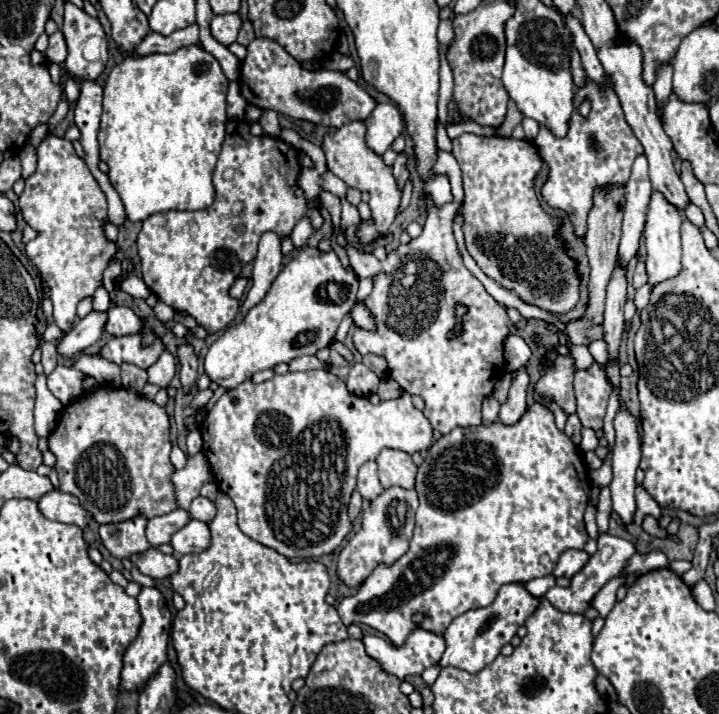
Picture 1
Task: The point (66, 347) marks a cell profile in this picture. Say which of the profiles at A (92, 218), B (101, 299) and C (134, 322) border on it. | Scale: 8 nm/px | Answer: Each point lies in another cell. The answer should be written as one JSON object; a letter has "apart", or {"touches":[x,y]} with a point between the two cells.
{"A":{"touches":[70,328]},"B":{"touches":[100,310]},"C":{"touches":[106,321]}}

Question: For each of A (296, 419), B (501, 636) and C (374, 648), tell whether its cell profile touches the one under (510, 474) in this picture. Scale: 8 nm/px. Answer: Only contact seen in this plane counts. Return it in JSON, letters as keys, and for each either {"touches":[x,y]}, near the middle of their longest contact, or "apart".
{"A":{"touches":[428,447]},"B":{"touches":[482,607]},"C":{"touches":[409,636]}}

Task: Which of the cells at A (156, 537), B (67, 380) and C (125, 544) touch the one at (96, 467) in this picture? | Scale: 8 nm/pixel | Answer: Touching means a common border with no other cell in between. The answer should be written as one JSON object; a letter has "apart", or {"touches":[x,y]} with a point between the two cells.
{"A":{"touches":[163,514]},"B":{"touches":[73,400]},"C":{"touches":[125,519]}}

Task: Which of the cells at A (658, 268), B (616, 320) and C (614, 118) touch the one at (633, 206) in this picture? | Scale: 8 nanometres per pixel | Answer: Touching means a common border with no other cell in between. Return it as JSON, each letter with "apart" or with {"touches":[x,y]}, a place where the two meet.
{"A":{"touches":[647,210]},"B":{"touches":[621,261]},"C":{"touches":[631,168]}}

